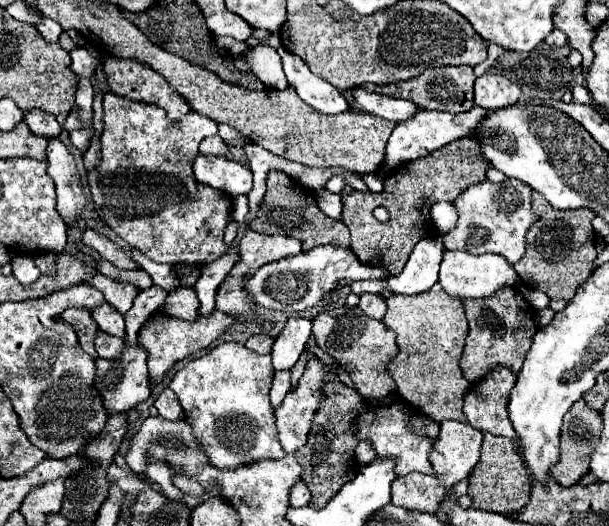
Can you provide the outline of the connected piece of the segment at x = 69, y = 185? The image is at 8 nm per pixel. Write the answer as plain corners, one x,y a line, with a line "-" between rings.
52,138
46,148
48,174
56,184
58,194
58,212
66,224
72,224
80,218
86,204
84,190
80,186
80,174
76,170
72,152
62,144
60,138

